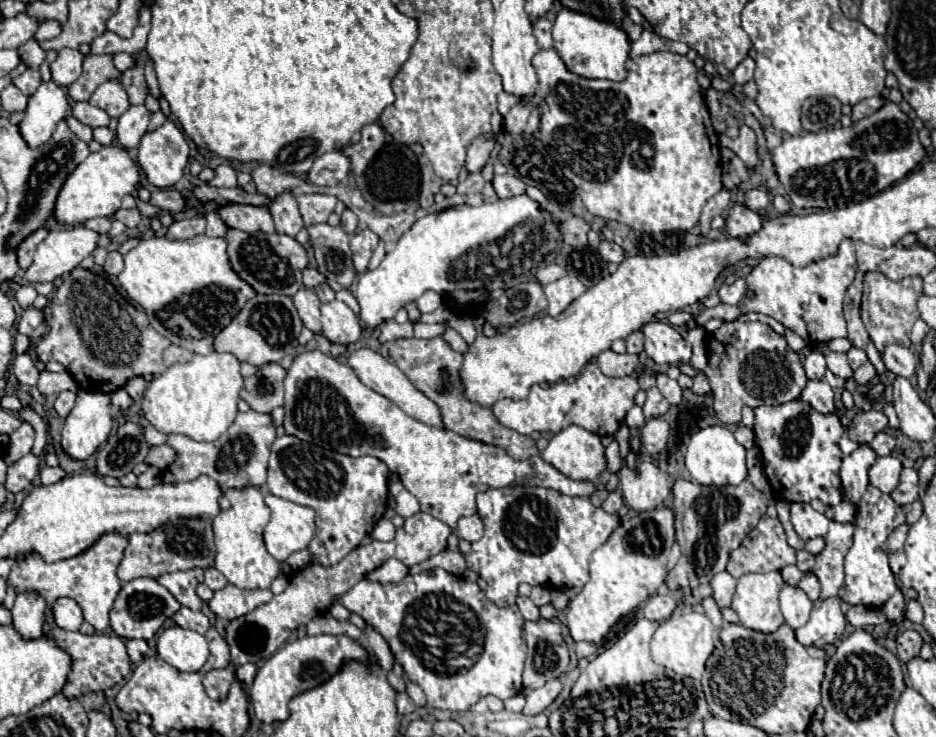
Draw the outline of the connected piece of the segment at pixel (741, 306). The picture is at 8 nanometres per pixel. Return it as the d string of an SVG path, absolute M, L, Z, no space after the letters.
M844 241L838 249L838 255L810 263L808 267L792 267L790 263L786 263L786 259L766 257L746 275L746 285L752 295L744 297L738 305L720 303L712 309L704 309L696 317L696 323L704 325L712 317L720 321L734 321L746 313L762 313L774 317L786 329L794 331L798 337L806 341L808 347L820 353L828 353L828 343L832 339L848 337L846 321L842 315L842 301L846 289L854 281L854 275L856 275L856 255L852 241Z

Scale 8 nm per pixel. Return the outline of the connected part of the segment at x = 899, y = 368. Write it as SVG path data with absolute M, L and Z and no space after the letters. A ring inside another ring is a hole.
M888 345L882 353L880 353L880 359L882 363L886 365L888 371L892 371L894 375L900 375L900 377L910 377L914 375L916 371L916 357L910 349L902 347L902 345Z

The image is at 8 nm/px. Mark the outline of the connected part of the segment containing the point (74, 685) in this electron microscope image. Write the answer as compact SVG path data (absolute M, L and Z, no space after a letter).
M52 627L46 631L48 639L54 639L60 649L64 649L70 659L72 659L72 669L68 673L66 685L62 687L62 693L68 699L78 699L80 695L86 695L88 691L105 691L114 687L128 677L130 673L130 659L126 653L126 645L118 635L104 635L104 633L94 633L94 635L82 635L82 633L72 633L64 631L60 627Z

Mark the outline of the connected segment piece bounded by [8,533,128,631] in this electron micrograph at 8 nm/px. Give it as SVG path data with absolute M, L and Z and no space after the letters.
M110 533L104 535L96 545L92 545L88 551L84 551L78 557L72 559L64 559L58 563L44 563L42 559L38 559L38 555L30 555L24 559L18 559L12 565L12 571L8 575L8 585L14 587L16 593L24 593L24 591L34 591L38 593L44 601L46 601L46 623L54 623L54 615L52 615L52 607L56 603L58 597L70 597L74 599L84 613L84 619L96 629L96 631L104 631L108 627L108 613L112 609L112 603L122 587L120 579L116 577L116 567L122 559L122 551L126 549L128 539L118 535L118 533Z

